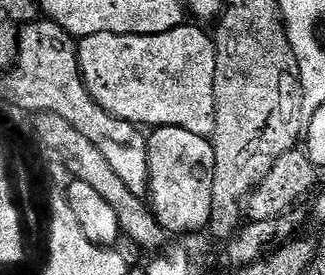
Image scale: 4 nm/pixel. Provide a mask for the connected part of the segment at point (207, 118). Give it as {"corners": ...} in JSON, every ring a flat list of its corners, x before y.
{"corners":[[183,25,155,35,96,33,78,40,78,64,88,93,108,113,146,129,179,127,188,133,213,136,216,49,213,38,200,28]]}

